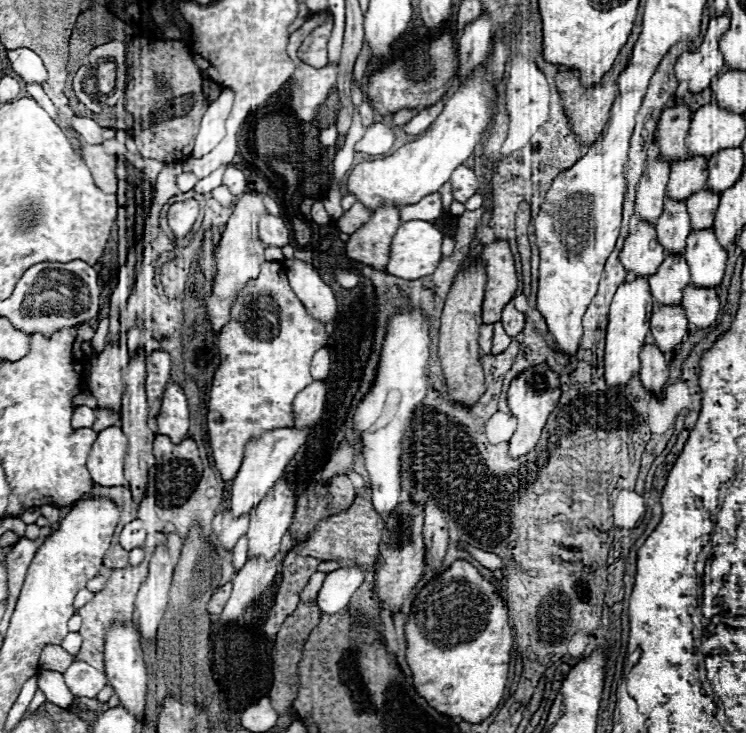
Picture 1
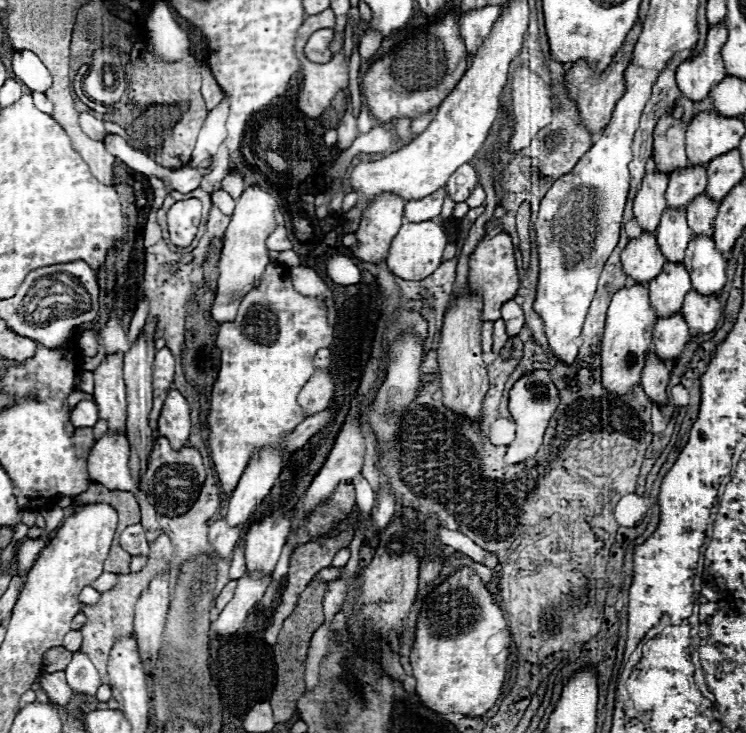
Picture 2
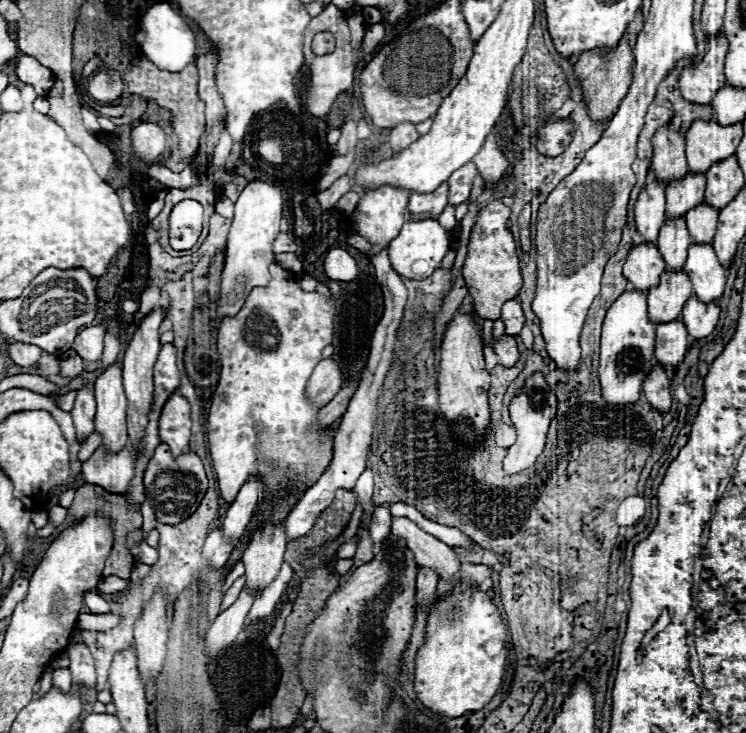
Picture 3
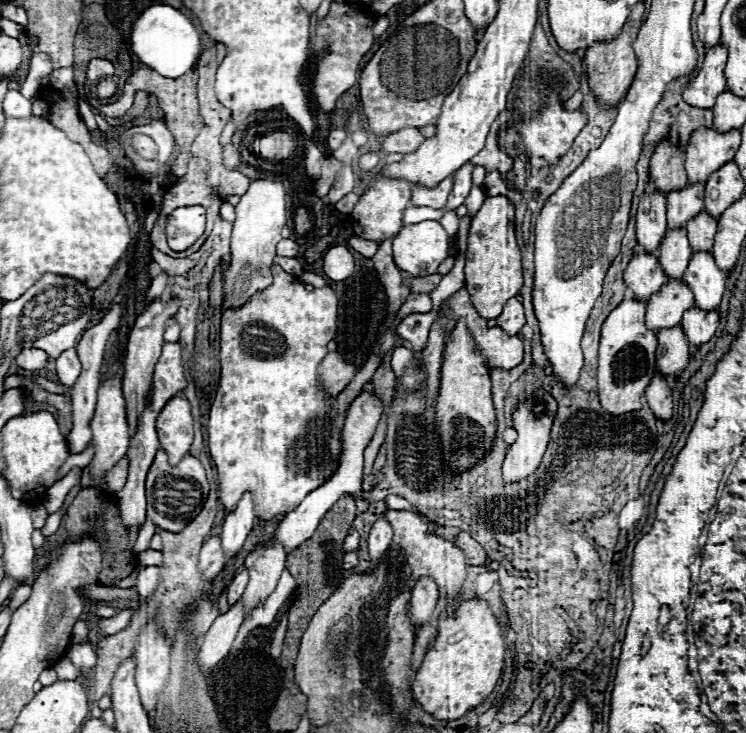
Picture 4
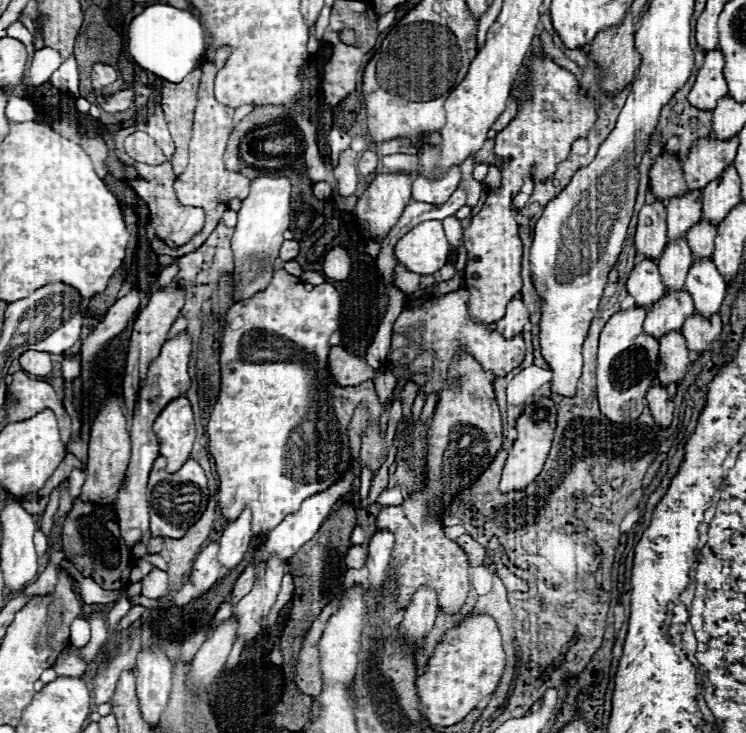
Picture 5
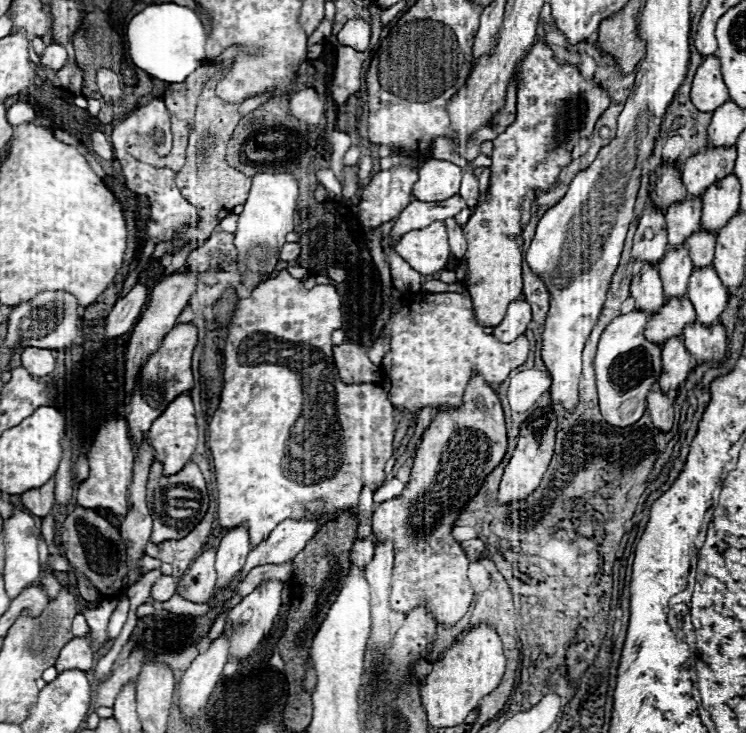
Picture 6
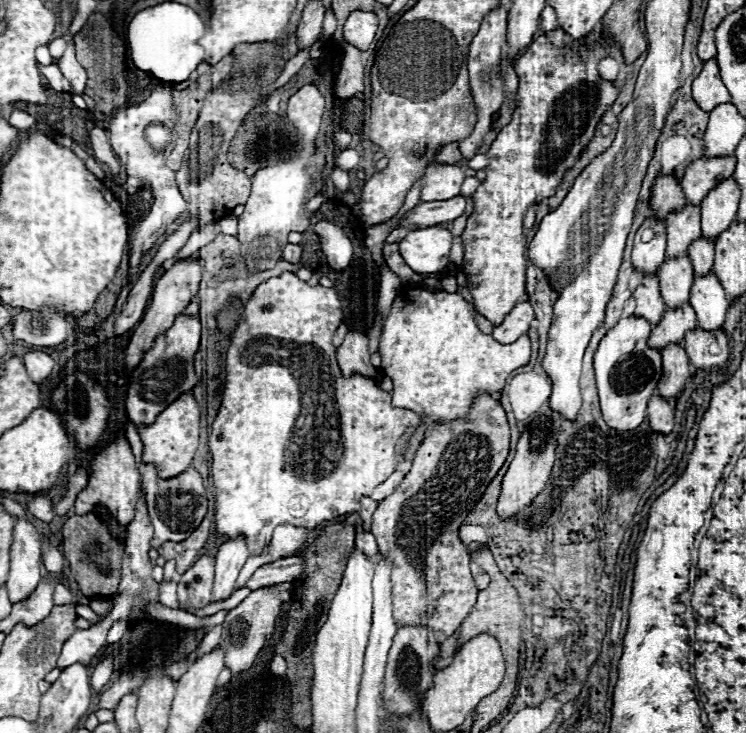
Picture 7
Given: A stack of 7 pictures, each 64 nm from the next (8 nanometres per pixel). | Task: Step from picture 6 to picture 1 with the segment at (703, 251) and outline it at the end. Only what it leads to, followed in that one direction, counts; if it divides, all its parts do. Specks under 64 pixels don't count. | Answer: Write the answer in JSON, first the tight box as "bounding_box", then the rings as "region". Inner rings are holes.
{"bounding_box":[686,190,720,230],"region":[[[700,190],[700,192],[694,192],[686,200],[688,214],[690,214],[694,230],[712,228],[714,214],[716,214],[716,208],[718,208],[718,198],[720,196],[714,194],[714,192],[710,192],[710,190]]]}

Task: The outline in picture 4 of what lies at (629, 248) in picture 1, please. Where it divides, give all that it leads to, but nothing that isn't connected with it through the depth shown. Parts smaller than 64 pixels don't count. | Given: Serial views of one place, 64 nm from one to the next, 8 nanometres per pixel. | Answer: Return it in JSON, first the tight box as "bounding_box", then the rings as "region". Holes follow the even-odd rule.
{"bounding_box":[624,252,666,300],"region":[[[636,252],[624,270],[624,282],[638,300],[648,300],[660,290],[666,276],[660,268],[658,256],[652,252]]]}

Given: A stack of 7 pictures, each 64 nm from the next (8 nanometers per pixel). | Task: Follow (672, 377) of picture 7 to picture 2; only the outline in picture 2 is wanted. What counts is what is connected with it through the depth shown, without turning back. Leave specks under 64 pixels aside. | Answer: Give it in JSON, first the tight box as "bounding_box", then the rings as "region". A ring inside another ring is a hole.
{"bounding_box":[654,312,690,360],"region":[[[680,312],[676,316],[662,316],[654,322],[654,352],[662,360],[676,360],[690,340],[688,324]]]}

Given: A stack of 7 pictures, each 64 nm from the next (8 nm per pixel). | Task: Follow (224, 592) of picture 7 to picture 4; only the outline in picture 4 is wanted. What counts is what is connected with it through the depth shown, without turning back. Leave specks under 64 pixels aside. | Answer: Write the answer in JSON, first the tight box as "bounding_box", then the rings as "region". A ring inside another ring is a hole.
{"bounding_box":[222,492,254,558],"region":[[[244,492],[236,510],[232,510],[222,524],[222,548],[228,558],[234,558],[244,546],[246,536],[250,534],[254,524],[254,500],[250,492]]]}

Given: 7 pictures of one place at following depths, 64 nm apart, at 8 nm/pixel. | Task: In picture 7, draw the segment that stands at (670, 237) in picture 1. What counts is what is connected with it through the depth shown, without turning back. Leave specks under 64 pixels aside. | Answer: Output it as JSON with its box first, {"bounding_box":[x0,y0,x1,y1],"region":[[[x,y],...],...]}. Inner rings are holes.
{"bounding_box":[658,256,692,308],"region":[[[678,256],[678,258],[668,258],[660,268],[658,268],[658,278],[660,278],[660,288],[662,288],[662,298],[668,308],[682,306],[688,300],[690,286],[692,286],[692,262],[688,256]]]}

